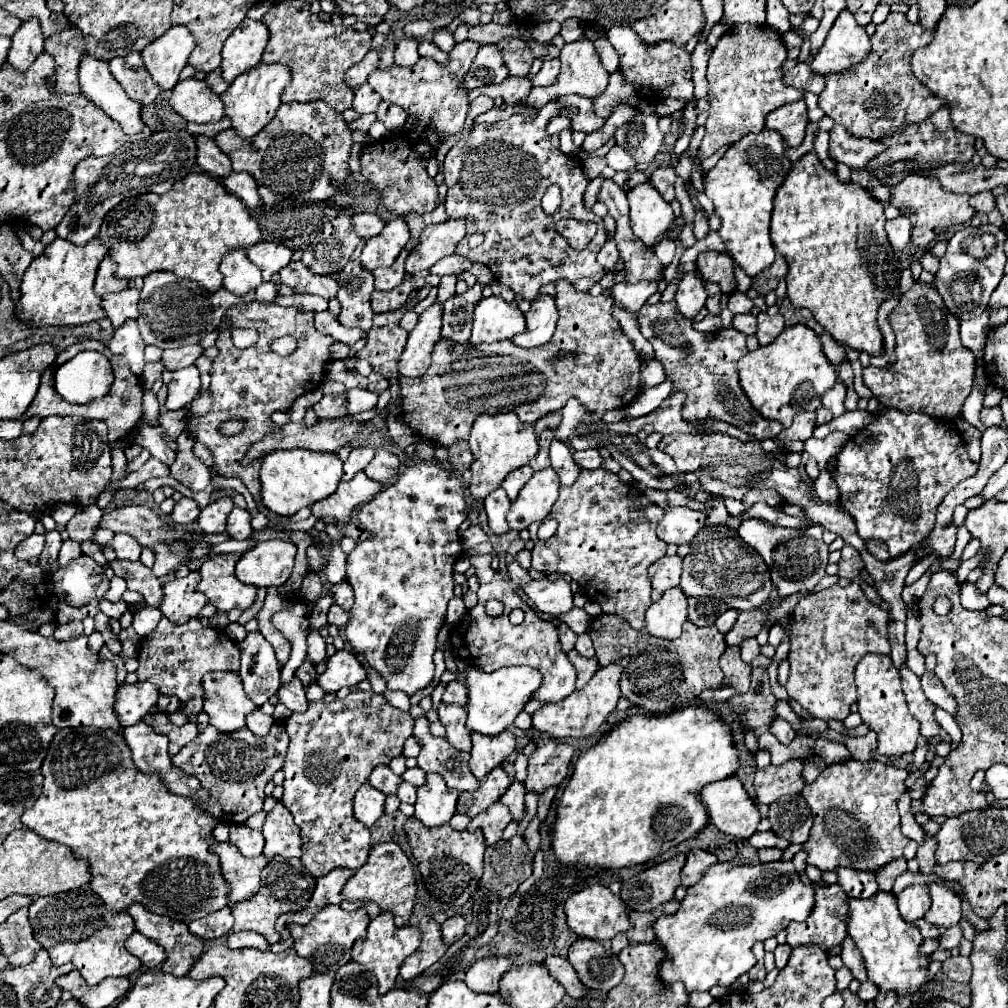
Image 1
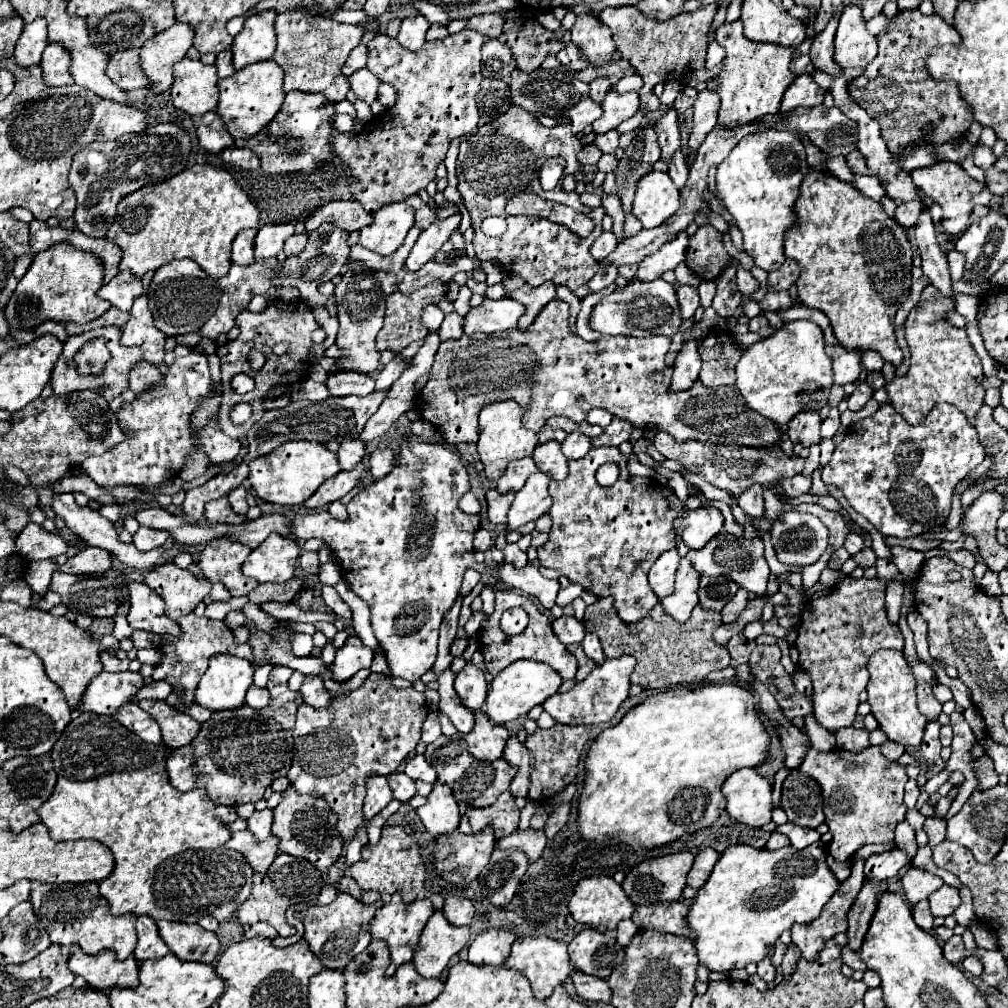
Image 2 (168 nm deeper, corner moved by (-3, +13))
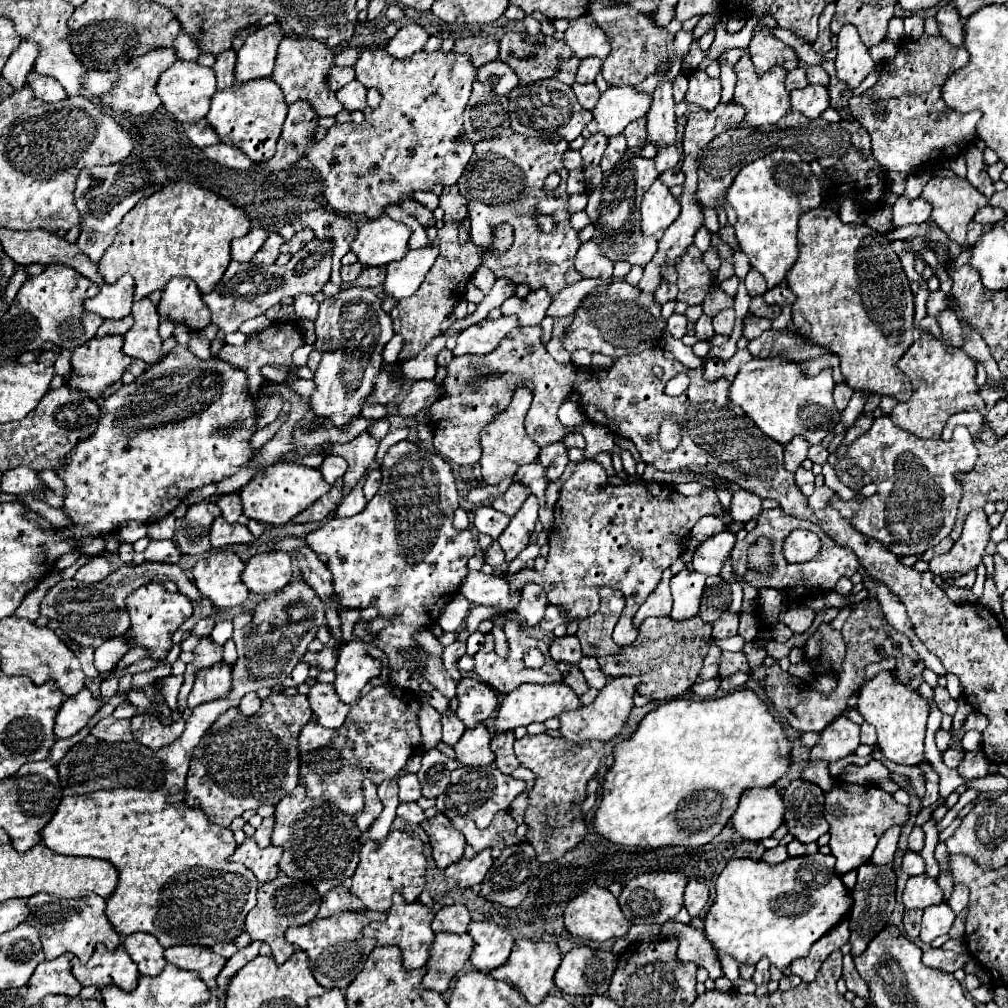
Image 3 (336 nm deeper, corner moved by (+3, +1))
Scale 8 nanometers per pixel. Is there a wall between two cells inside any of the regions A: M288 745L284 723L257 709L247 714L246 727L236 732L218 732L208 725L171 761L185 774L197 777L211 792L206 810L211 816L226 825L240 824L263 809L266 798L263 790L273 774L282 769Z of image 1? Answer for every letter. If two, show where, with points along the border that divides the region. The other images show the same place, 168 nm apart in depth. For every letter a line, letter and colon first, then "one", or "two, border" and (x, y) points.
A: two, border (276, 721), (261, 738), (245, 727)

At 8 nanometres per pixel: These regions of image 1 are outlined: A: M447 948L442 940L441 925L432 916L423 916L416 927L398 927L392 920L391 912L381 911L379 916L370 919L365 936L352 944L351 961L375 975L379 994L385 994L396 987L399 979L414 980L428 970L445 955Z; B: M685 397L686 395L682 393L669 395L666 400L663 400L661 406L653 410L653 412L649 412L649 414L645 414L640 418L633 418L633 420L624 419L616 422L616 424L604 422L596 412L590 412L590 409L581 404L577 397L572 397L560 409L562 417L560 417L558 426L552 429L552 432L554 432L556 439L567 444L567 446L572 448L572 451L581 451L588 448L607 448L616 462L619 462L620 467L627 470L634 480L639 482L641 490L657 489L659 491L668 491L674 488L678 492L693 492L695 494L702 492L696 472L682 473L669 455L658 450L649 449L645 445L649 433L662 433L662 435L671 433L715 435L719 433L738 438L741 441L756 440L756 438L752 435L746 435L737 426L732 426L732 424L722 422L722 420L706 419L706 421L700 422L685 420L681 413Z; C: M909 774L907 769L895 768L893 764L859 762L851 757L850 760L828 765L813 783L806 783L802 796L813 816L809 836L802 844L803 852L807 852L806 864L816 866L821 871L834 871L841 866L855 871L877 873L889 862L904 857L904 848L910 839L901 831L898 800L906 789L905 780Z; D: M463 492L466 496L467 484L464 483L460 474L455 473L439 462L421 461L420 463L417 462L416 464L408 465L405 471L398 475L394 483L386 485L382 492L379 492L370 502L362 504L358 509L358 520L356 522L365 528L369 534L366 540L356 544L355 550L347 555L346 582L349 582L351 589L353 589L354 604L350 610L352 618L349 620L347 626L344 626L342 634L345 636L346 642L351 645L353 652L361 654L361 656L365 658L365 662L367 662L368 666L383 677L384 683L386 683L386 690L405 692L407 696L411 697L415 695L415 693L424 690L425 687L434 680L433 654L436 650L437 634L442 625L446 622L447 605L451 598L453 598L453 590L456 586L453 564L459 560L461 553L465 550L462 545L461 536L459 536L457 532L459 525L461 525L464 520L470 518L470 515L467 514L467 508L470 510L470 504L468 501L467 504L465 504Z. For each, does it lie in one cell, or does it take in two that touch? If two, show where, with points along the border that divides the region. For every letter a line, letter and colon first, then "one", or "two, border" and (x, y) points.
A: two, border (415, 927), (420, 931), (420, 942), (400, 964), (398, 970), (399, 978)
B: one
C: one
D: one

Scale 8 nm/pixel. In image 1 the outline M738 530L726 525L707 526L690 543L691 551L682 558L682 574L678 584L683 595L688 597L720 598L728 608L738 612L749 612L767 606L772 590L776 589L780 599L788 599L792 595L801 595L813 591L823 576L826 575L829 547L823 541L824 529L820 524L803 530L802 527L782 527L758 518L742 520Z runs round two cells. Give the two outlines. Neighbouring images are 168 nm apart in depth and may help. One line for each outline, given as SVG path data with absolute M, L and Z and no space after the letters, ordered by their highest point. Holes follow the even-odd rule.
M758 518L742 520L737 532L751 548L755 548L765 560L774 589L780 599L788 599L792 595L801 595L813 591L823 576L826 575L829 547L823 541L824 529L820 524L803 530L802 527L782 527Z
M726 525L707 526L690 543L691 551L682 558L682 574L678 584L688 597L720 598L728 608L749 612L767 606L774 590L767 564L755 548L744 543L737 530Z

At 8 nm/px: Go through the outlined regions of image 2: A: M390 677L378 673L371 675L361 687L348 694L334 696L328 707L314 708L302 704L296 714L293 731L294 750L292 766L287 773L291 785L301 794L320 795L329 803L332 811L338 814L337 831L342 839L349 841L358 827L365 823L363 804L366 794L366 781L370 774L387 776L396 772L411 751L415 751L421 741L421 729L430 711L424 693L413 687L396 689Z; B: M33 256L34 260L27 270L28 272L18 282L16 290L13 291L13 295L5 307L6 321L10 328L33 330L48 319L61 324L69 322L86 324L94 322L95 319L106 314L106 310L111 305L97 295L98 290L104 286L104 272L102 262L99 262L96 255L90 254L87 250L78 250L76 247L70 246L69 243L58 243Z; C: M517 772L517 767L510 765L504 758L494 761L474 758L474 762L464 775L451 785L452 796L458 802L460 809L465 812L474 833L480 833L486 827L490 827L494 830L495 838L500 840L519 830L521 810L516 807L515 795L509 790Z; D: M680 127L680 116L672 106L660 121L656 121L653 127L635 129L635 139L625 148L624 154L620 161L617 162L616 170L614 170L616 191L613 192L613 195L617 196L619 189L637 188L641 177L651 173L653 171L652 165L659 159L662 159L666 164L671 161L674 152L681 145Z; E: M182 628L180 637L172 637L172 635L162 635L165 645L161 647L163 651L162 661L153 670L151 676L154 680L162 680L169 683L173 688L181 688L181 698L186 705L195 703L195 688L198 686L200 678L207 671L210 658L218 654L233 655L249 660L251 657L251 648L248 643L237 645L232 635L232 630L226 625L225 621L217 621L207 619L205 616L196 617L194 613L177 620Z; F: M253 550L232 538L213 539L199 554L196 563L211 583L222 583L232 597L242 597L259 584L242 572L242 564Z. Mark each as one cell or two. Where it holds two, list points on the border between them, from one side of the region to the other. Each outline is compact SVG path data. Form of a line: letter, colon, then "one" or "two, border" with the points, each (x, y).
A: one
B: one
C: two, border (509, 790), (506, 790), (489, 807), (468, 805), (463, 810)
D: two, border (654, 126), (653, 129), (660, 147), (661, 158)
E: one
F: one

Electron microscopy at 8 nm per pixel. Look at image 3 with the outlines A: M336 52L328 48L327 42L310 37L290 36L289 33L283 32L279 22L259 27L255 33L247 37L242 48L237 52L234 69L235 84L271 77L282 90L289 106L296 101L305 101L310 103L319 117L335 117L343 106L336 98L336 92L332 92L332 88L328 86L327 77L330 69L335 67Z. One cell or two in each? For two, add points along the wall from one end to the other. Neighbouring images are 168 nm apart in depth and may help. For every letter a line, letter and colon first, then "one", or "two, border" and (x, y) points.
A: two, border (286, 33), (279, 40), (271, 76)

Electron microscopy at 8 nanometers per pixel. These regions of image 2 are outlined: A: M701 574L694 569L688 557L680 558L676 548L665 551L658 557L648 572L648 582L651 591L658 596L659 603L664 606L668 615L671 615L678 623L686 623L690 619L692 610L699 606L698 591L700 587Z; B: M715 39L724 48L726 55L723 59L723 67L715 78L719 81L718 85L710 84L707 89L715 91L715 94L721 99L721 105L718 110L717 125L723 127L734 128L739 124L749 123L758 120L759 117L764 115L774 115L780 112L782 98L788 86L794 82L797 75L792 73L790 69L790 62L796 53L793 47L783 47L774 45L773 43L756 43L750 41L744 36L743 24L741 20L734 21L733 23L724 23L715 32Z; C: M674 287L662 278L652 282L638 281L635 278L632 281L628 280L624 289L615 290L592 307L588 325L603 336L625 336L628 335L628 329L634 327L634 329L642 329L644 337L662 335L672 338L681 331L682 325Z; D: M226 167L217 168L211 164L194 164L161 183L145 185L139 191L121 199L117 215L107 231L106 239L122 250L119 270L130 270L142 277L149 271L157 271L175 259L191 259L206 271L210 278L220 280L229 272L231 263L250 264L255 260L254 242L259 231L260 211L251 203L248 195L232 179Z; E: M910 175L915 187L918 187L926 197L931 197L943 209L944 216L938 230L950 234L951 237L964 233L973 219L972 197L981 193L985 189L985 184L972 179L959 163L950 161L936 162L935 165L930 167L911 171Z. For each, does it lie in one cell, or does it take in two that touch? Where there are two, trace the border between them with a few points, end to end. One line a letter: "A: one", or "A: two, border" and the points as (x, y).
A: two, border (680, 558), (674, 573), (674, 590), (659, 600)
B: one
C: one
D: two, border (259, 226), (244, 228), (233, 239), (230, 250), (231, 262)
E: one

